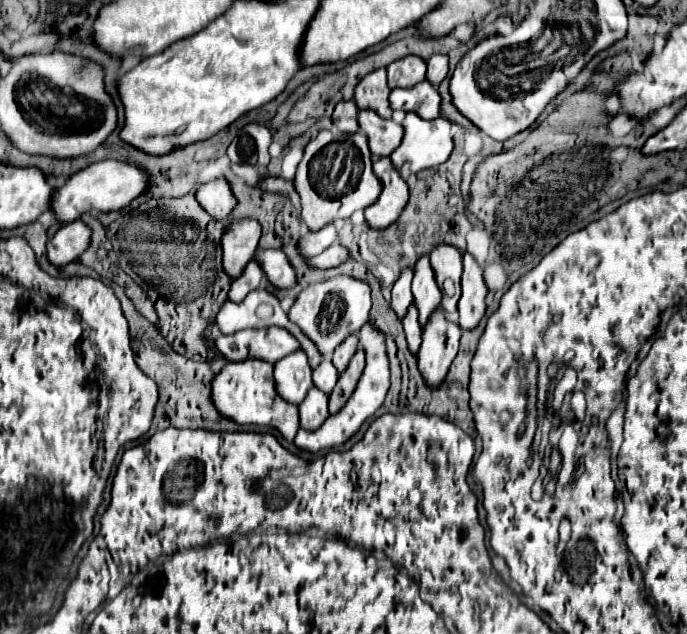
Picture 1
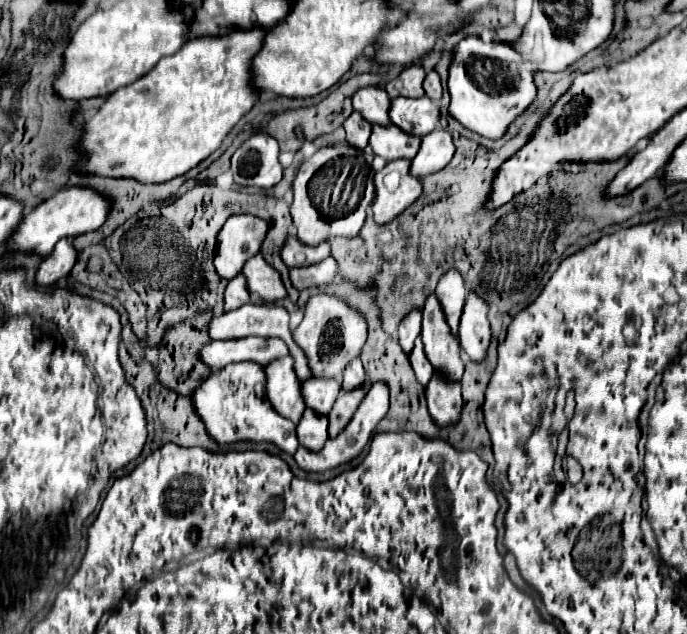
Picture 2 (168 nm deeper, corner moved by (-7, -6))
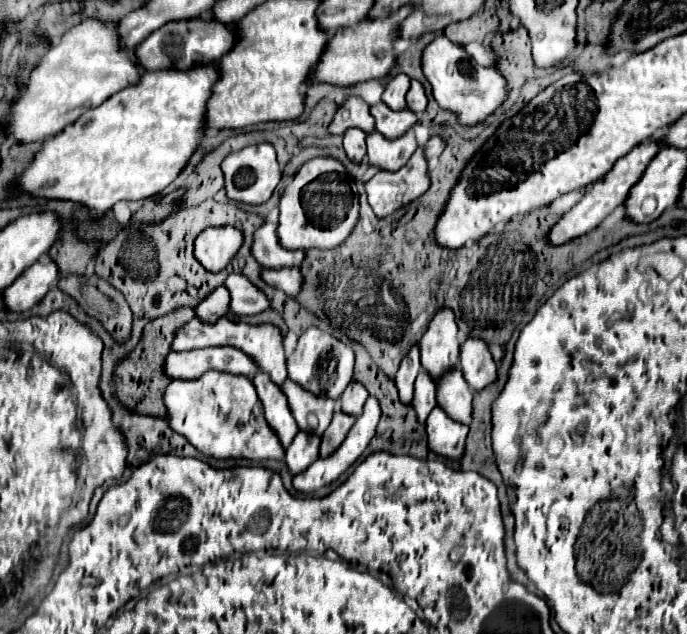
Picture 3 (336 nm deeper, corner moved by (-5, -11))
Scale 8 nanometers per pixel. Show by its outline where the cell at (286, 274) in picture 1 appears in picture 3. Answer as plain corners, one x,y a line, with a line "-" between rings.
230,274
224,280
224,286
230,292
230,312
236,316
254,316
268,308
268,298
254,288
246,276

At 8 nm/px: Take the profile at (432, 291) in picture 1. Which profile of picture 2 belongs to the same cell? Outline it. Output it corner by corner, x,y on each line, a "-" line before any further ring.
430,293
422,307
422,343
428,361
434,369
440,369
448,379
458,381
464,371
464,363
458,357
458,337
452,335
442,305
436,295

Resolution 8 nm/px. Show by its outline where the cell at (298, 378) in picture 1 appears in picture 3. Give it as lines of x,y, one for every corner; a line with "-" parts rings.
264,372
256,374
254,388
264,406
264,418
268,422
268,426
278,436
282,448
288,448
292,444
294,436
298,434
298,424
292,418
286,396
280,392
280,386
272,384
272,380
268,380
268,376
264,376

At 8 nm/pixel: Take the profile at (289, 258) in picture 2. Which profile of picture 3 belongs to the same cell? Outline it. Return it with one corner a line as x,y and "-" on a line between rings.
264,222
254,232
254,242
250,246
250,254
256,258
256,262
262,268
284,268
284,266
298,266
300,260
304,260
302,250
286,250
280,248
280,242
276,240
276,224
268,226
272,222

